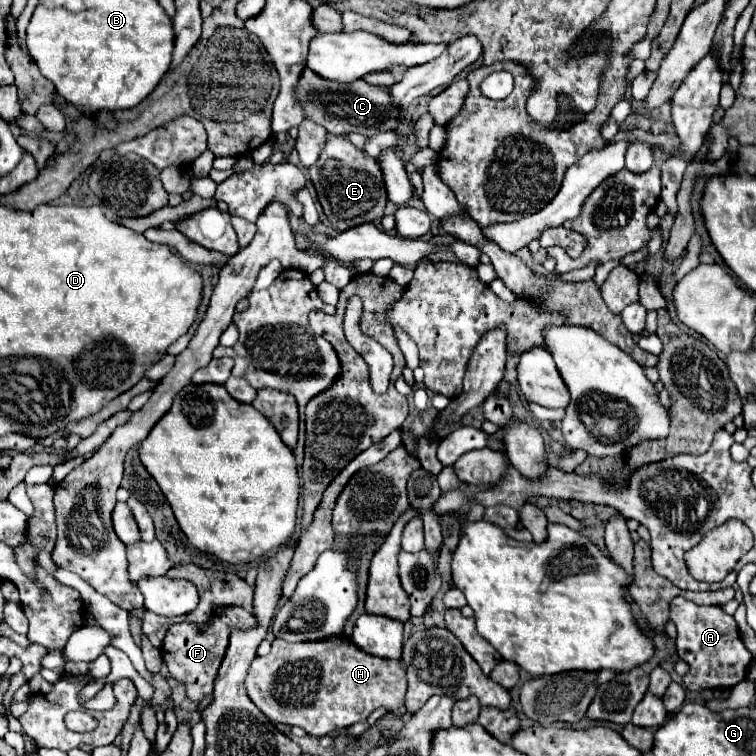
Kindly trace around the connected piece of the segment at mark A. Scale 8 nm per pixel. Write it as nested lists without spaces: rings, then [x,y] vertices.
[[[674,598],[670,602],[670,620],[678,628],[678,656],[690,664],[690,670],[684,676],[684,686],[688,690],[732,688],[746,678],[752,654],[746,650],[732,616],[724,614],[718,606],[698,606],[686,598]]]

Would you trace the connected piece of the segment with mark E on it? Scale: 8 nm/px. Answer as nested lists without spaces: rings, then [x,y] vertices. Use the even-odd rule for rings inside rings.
[[[328,136],[328,144],[318,162],[310,166],[310,180],[316,186],[324,214],[340,232],[364,222],[376,222],[384,216],[388,192],[384,188],[380,164],[376,158],[354,148],[344,136]]]

